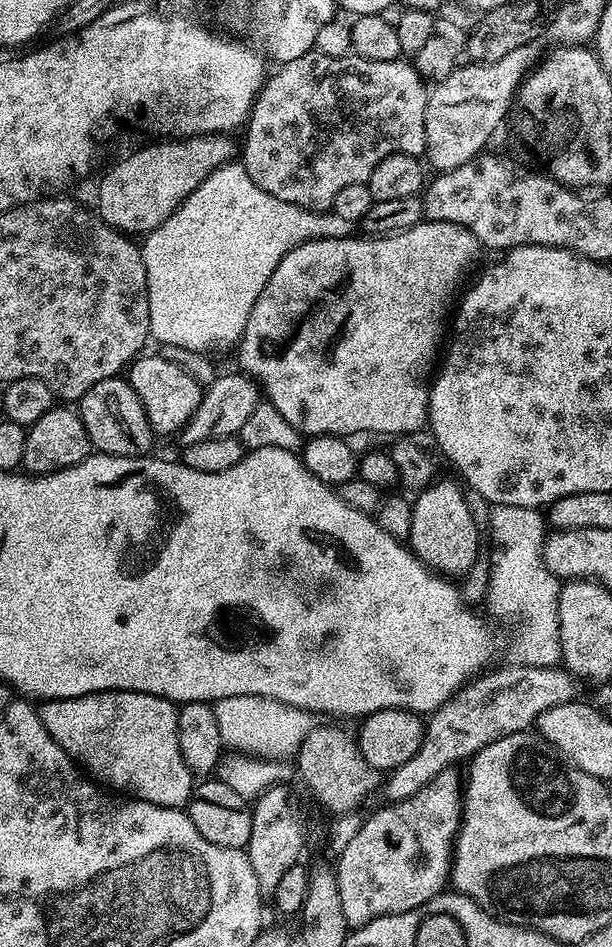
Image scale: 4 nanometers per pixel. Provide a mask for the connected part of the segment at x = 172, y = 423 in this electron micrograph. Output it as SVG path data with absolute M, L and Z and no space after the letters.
M141 354L132 361L126 372L126 379L131 384L134 394L142 402L146 410L146 418L150 418L153 433L164 436L179 433L184 423L191 418L194 410L198 410L202 395L202 384L199 384L184 368L179 368L172 360L164 356L148 356Z

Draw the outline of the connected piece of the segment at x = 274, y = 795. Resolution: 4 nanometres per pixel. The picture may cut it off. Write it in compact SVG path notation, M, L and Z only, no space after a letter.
M277 786L265 790L252 804L252 825L247 854L250 866L254 866L254 878L258 878L260 895L271 898L278 881L290 866L301 863L304 852L304 820L300 808L292 797L291 787Z

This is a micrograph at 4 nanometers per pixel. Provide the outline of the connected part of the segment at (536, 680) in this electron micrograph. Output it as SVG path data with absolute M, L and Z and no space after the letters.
M513 663L511 667L485 671L427 717L418 754L387 773L382 784L385 801L410 798L442 770L459 765L459 760L471 761L478 750L490 746L490 742L498 742L498 738L529 731L550 706L562 706L581 695L577 677L563 666L535 668Z

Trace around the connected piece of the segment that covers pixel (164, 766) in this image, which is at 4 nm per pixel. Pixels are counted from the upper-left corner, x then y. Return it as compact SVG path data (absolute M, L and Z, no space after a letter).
M95 692L74 698L45 700L38 711L42 726L50 730L50 738L54 738L69 758L105 789L167 808L183 809L192 797L194 777L178 746L178 708L173 701L149 692Z

